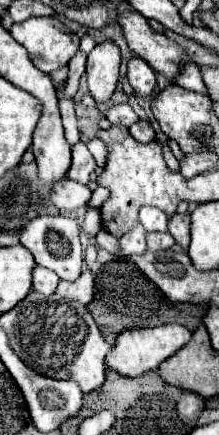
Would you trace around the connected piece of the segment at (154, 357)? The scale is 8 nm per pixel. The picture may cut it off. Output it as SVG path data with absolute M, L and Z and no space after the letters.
M163 324L155 328L143 328L143 330L125 330L117 336L113 350L105 356L105 366L123 374L123 376L141 376L149 370L157 370L159 364L175 354L181 346L185 346L191 338L191 332L181 324Z

